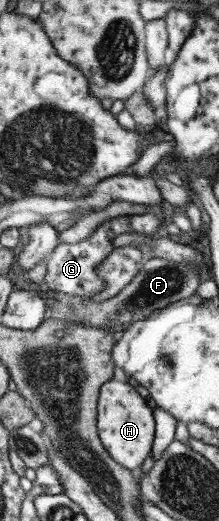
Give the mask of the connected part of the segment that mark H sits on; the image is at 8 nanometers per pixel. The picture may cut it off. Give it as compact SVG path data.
M119 374L105 382L98 402L98 430L100 437L112 457L129 470L143 466L147 456L152 454L156 440L156 419L154 409L137 392L135 386L127 383Z

